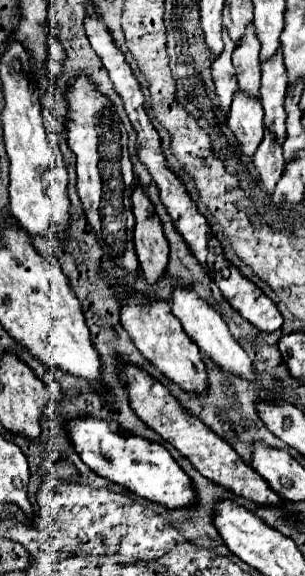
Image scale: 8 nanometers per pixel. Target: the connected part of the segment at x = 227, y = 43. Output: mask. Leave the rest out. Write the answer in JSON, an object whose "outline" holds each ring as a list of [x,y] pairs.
{"outline":[[[224,29],[224,51],[220,57],[212,63],[212,77],[216,83],[216,95],[220,99],[220,111],[228,113],[232,95],[236,91],[236,71],[232,67],[232,51],[236,49],[236,43],[230,41],[228,31]]]}

